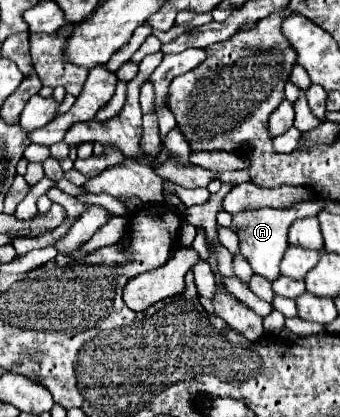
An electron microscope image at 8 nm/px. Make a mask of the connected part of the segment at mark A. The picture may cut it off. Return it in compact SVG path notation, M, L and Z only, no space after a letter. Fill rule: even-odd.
M320 199L306 201L304 205L296 205L296 209L248 209L248 213L234 215L236 225L240 225L240 249L242 257L250 263L256 275L276 281L280 277L280 261L284 257L284 251L288 249L288 229L296 219L306 219L312 215L318 215L322 209Z

